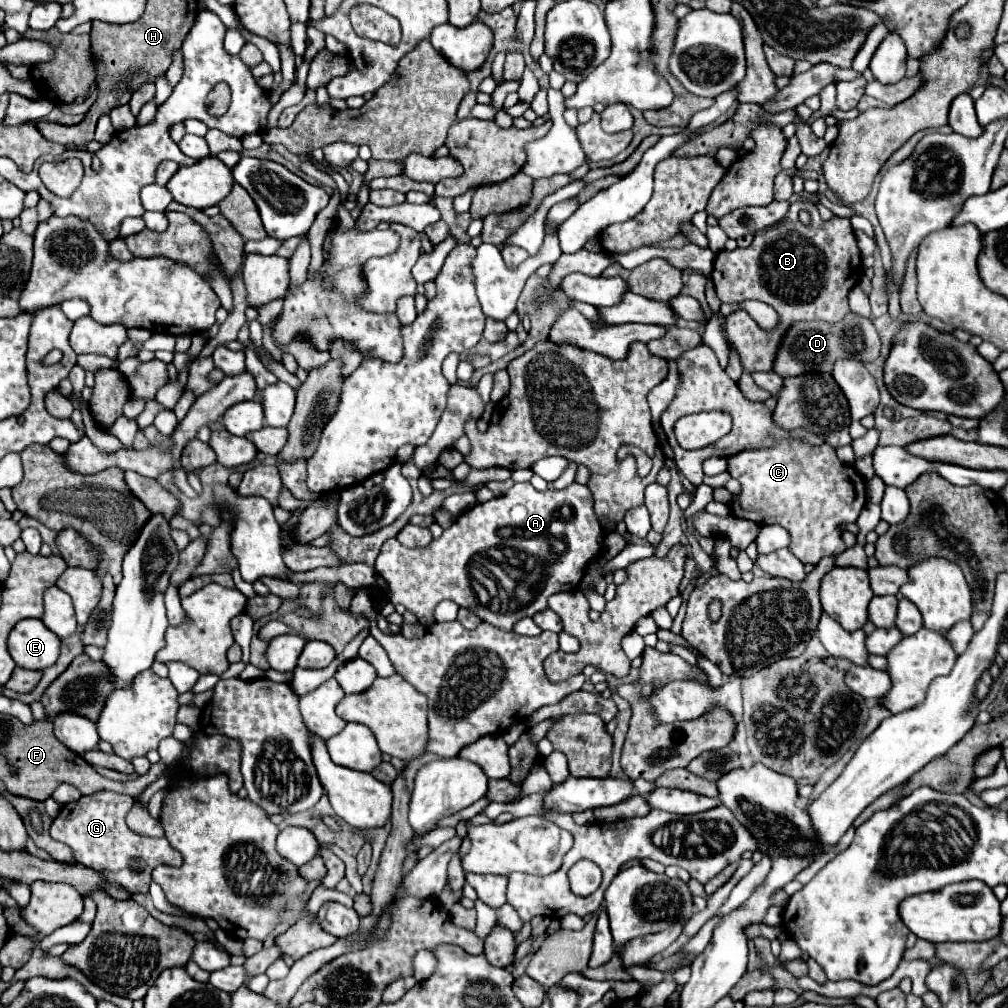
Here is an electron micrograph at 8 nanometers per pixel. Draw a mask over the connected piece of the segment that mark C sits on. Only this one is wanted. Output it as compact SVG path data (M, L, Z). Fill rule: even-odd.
M783 439L771 447L743 449L741 453L727 457L727 473L743 487L739 493L733 493L729 501L733 517L751 519L757 525L781 525L791 537L787 549L805 565L817 565L823 557L843 553L843 525L855 523L867 503L865 479L861 473L857 473L853 465L843 465L835 455L835 449L827 443L817 447L803 439Z

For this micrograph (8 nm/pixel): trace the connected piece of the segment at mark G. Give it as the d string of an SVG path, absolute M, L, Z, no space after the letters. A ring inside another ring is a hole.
M99 791L93 795L83 795L79 801L67 803L59 809L59 815L53 819L51 837L71 847L73 857L83 865L91 865L99 869L103 877L111 877L111 881L119 881L131 893L147 893L151 883L151 871L157 865L171 865L179 867L183 857L177 849L173 849L167 837L151 839L133 833L127 823L125 815L133 805L133 797L113 793L113 791Z

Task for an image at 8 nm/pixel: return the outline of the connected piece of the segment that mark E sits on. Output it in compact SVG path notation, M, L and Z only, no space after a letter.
M23 619L9 635L9 653L19 667L43 671L57 661L59 643L41 619Z

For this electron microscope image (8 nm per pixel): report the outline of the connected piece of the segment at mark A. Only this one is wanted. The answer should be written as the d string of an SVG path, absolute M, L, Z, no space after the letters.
M515 483L505 495L501 497L493 497L491 501L485 501L485 503L477 503L475 507L471 507L467 513L461 513L455 523L443 531L443 535L439 539L433 539L427 547L405 547L401 545L397 539L389 539L383 543L381 547L381 553L377 557L377 563L375 563L375 569L381 577L385 577L385 581L389 583L389 591L391 591L391 597L389 601L393 605L405 605L405 609L413 611L419 619L419 623L425 627L425 625L431 625L435 619L433 619L433 609L437 603L449 599L453 603L457 603L459 607L465 607L469 611L473 611L475 615L479 615L485 623L491 623L493 627L499 627L503 631L513 631L513 625L523 619L523 617L533 617L535 613L547 609L547 599L555 593L561 593L561 591L575 591L585 575L585 567L591 563L591 559L595 559L597 553L603 551L603 539L605 539L605 531L593 511L593 501L591 501L591 491L585 487L585 485L579 485L579 483L571 483L567 489L563 491L557 491L557 489L547 489L547 491L537 491L531 483Z

